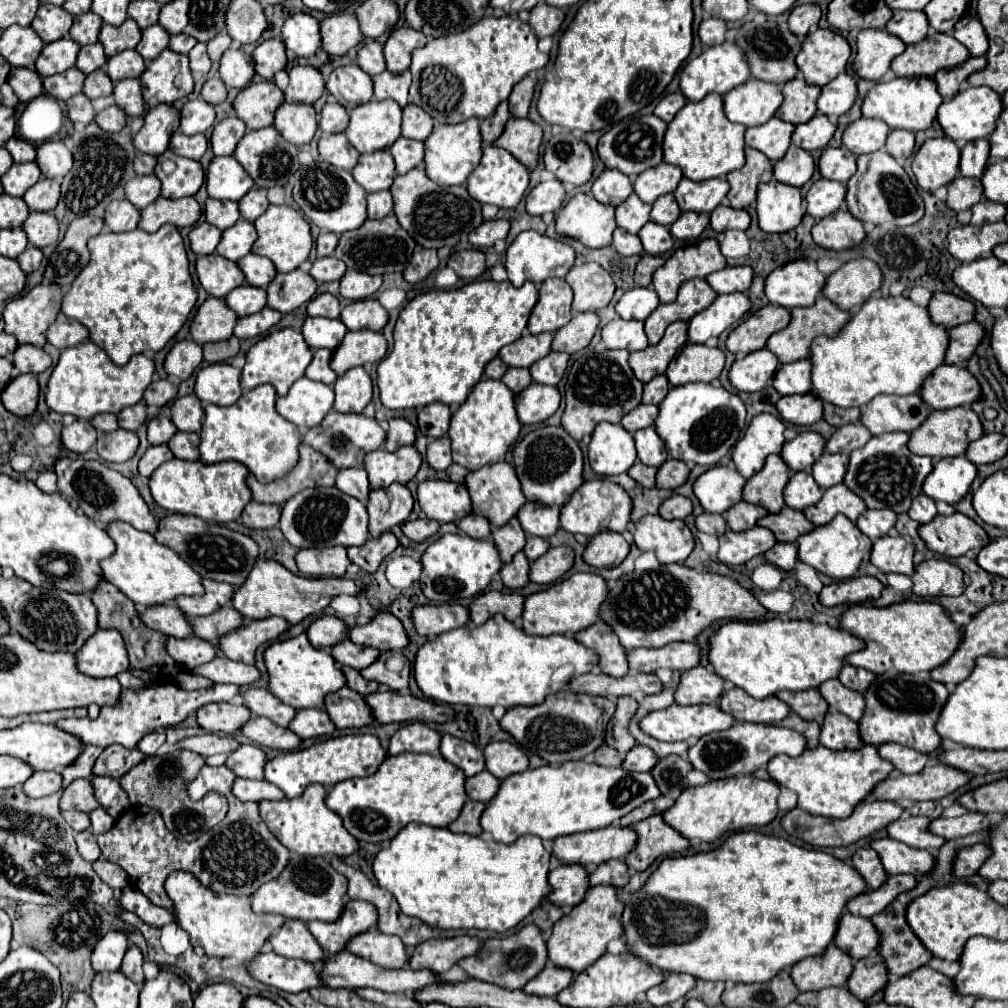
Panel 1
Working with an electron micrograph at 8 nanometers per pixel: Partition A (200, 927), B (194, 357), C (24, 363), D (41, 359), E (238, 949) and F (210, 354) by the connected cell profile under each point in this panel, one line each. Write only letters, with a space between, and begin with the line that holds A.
A E
B
C D
F

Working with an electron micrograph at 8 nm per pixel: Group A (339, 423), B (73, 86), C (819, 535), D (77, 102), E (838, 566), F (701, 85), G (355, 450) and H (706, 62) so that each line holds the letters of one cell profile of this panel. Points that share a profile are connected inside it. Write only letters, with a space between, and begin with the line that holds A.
A G
B
C E
D
F H

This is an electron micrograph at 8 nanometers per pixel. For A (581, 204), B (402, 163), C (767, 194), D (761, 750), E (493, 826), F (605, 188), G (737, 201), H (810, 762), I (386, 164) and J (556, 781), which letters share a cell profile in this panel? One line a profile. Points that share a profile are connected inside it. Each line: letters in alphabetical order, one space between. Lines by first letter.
A
B
C
D
E J
F
G
H
I

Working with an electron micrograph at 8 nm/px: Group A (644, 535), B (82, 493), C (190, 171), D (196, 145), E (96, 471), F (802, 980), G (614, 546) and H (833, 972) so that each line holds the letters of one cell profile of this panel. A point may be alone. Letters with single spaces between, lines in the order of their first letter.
A
B E
C
D
F H
G

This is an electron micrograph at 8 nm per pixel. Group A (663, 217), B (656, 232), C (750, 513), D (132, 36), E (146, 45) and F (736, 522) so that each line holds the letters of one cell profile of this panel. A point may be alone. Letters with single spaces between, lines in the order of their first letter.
A
B
C F
D
E

